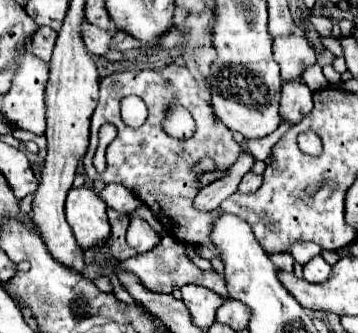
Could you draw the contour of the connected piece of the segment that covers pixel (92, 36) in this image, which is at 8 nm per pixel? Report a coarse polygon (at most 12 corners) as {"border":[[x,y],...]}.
{"border":[[82,23],[84,42],[90,54],[110,52],[116,28],[112,32]]}

